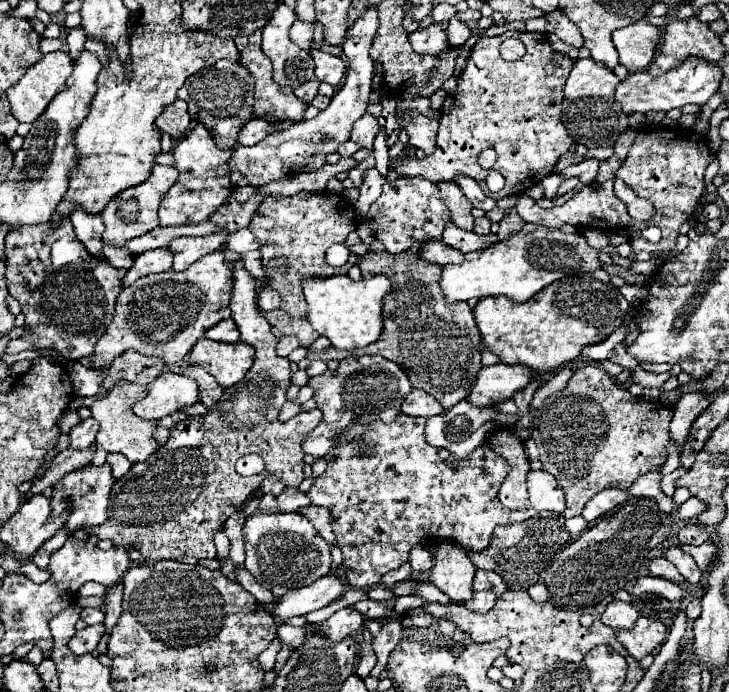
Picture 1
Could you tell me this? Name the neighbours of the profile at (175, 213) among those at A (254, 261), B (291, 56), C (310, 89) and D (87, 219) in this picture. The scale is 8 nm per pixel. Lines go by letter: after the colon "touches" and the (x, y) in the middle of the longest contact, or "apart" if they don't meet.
A: apart
B: apart
C: apart
D: apart

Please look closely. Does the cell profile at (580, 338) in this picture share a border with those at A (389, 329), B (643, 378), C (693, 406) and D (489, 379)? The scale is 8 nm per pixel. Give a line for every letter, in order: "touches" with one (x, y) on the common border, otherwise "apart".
A: touches (476, 324)
B: apart
C: apart
D: touches (518, 364)

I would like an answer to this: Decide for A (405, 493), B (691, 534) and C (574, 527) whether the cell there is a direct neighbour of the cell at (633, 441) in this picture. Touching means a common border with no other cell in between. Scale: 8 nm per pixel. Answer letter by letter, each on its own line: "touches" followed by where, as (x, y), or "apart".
A: touches (559, 486)
B: apart
C: touches (574, 516)

